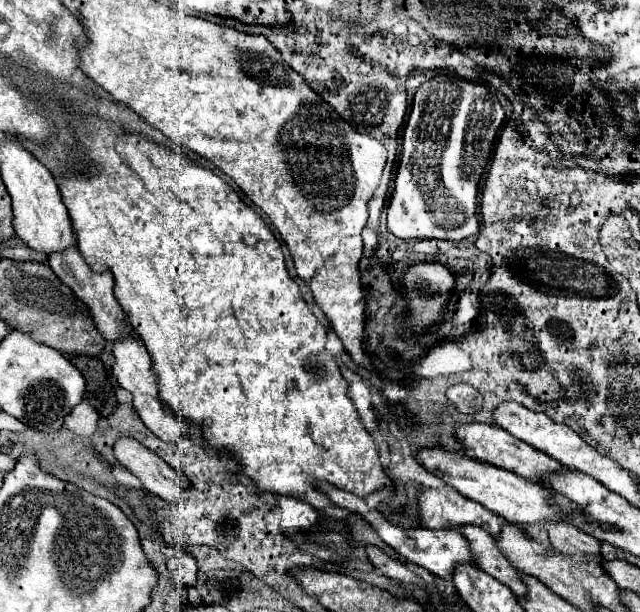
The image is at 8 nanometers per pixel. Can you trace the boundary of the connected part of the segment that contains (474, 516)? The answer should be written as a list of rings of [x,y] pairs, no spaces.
[[[420,487],[420,517],[428,529],[458,529],[462,525],[476,525],[498,537],[504,519],[492,515],[480,503],[464,497],[454,487],[430,489]]]

